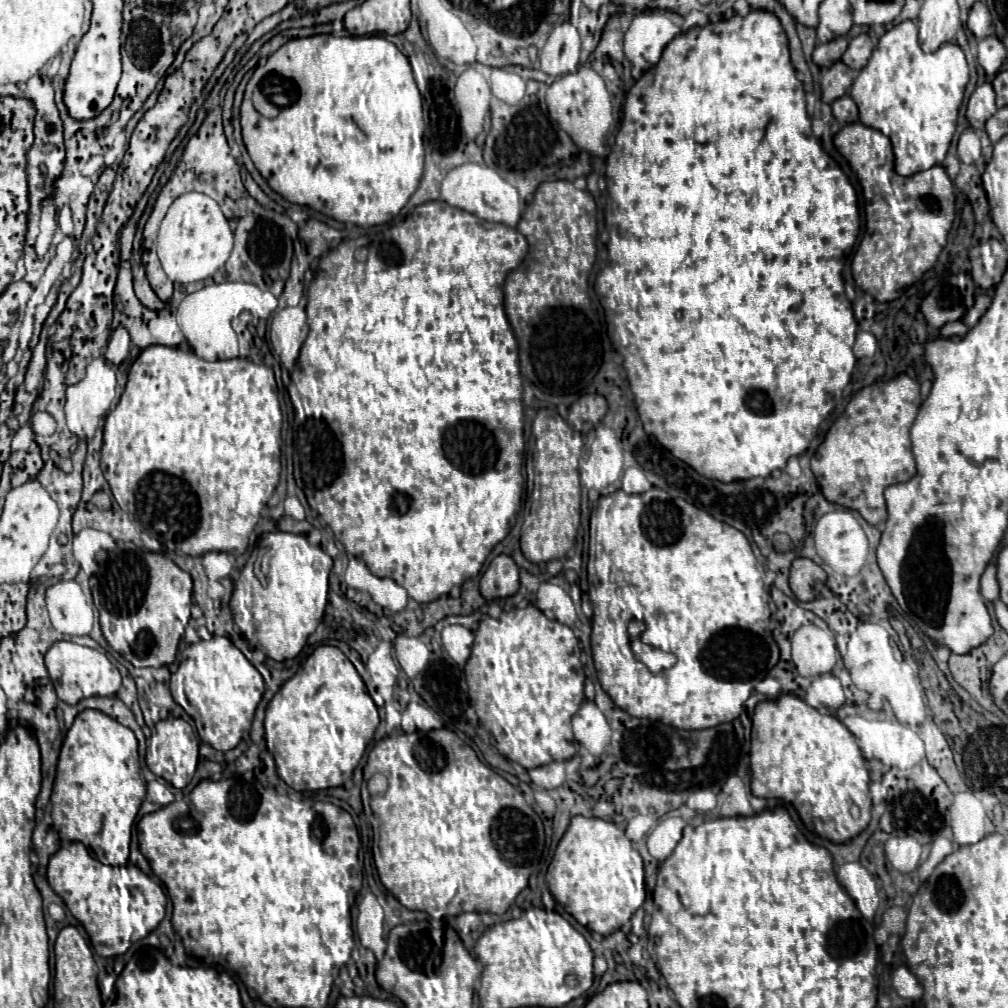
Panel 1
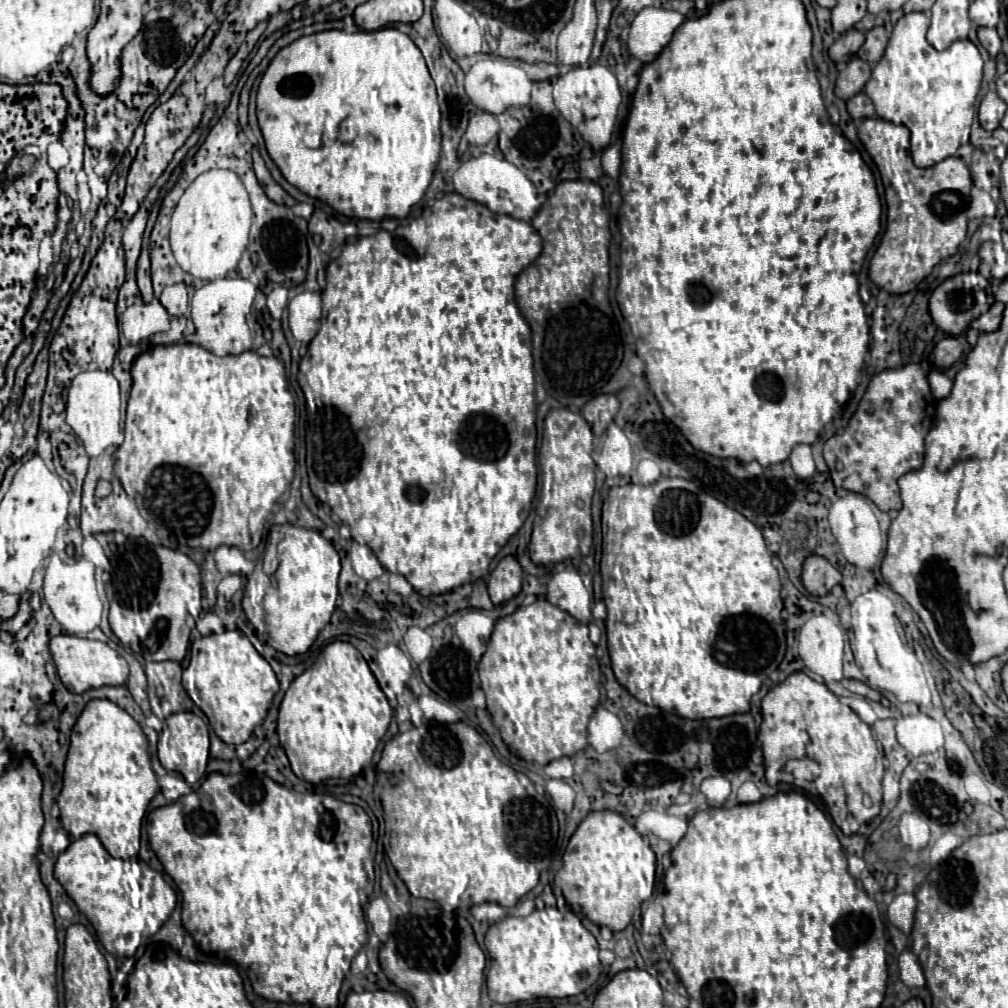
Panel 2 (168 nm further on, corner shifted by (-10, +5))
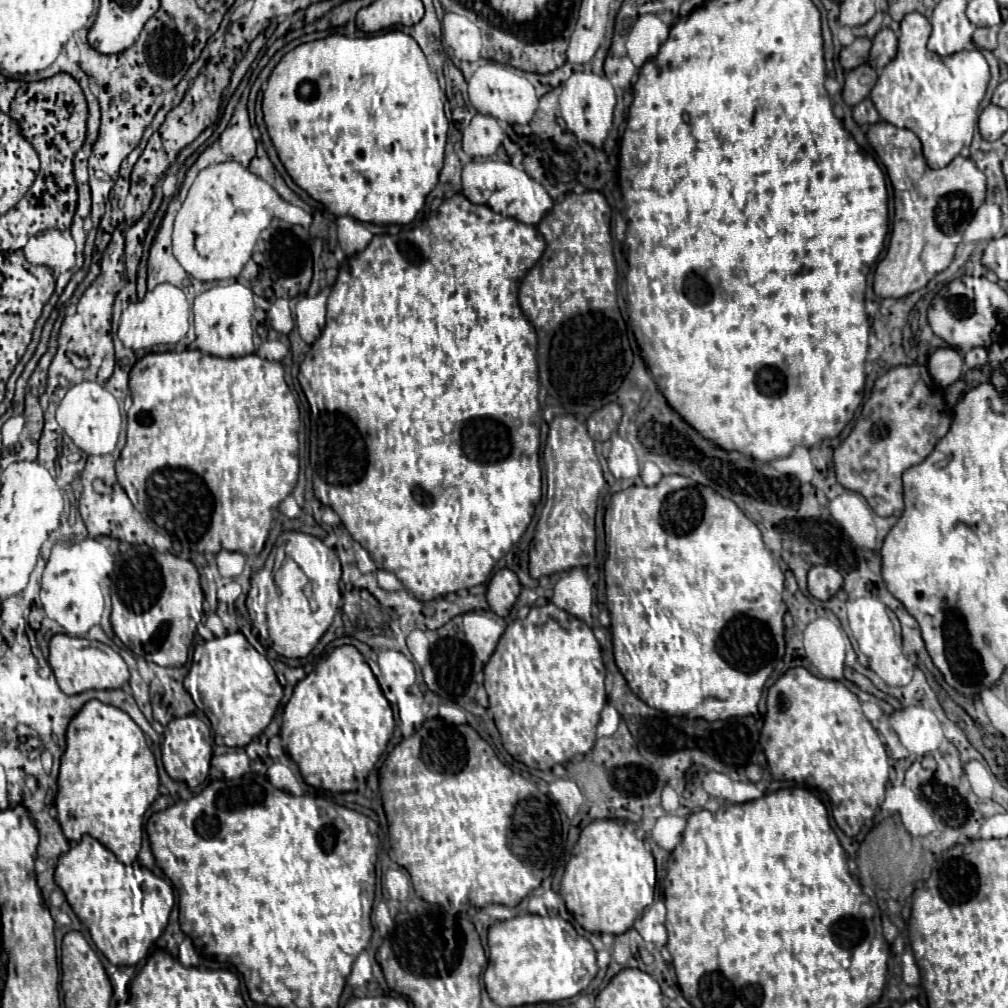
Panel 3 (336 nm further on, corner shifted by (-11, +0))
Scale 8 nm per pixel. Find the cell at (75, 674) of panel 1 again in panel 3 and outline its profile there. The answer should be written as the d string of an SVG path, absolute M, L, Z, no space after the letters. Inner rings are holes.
M55 634L49 642L49 664L57 678L57 686L65 694L79 694L85 690L111 690L121 688L129 680L125 660L107 644L91 642L87 638Z

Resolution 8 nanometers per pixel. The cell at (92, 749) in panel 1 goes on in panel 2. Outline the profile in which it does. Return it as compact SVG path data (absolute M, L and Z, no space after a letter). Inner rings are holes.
M92 699L80 719L76 721L72 735L69 738L68 757L66 757L66 771L64 771L64 787L58 797L60 807L60 821L66 829L66 833L74 839L92 833L98 835L102 845L110 855L116 859L122 859L122 871L124 871L124 885L130 885L132 895L132 871L138 871L138 853L140 850L140 837L142 819L148 811L148 805L152 797L158 793L158 781L156 773L152 771L150 757L148 757L148 739L142 733L140 725L126 715L118 705L110 703L108 699Z

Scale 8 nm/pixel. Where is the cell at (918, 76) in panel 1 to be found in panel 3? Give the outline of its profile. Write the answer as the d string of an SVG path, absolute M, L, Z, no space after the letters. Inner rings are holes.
M913 12L901 20L897 56L881 72L871 100L885 122L915 132L931 168L947 166L971 142L979 120L979 104L989 84L989 64L979 50L963 50L941 58L927 50L931 24Z

